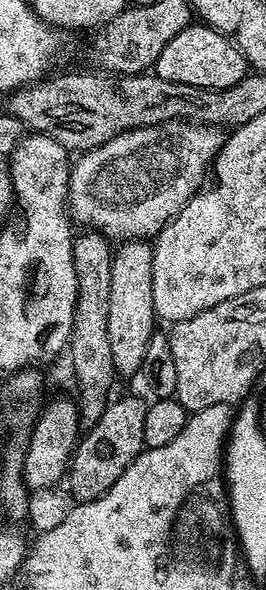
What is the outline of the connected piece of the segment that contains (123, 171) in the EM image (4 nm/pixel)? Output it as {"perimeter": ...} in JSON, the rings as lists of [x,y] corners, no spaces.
{"perimeter":[[[181,118],[166,120],[163,124],[151,124],[146,128],[133,128],[130,132],[120,132],[98,148],[82,151],[78,155],[81,157],[72,161],[69,169],[68,215],[78,225],[85,224],[81,226],[101,232],[113,242],[156,237],[169,221],[177,217],[181,207],[202,191],[206,183],[205,175],[210,175],[211,165],[217,159],[222,143],[223,132],[220,127],[186,122]]]}

